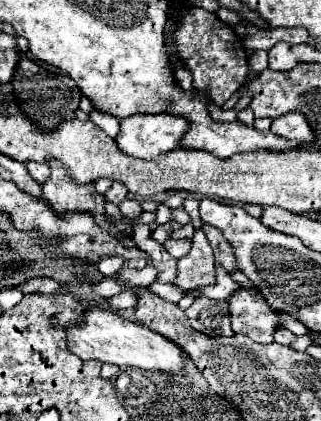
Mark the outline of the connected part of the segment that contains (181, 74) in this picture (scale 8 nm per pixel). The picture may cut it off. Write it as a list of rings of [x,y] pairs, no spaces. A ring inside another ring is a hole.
[[[178,64],[176,71],[175,71],[175,78],[177,81],[179,81],[179,84],[181,85],[182,89],[187,91],[192,91],[192,75],[191,73],[185,69],[183,66],[180,66],[181,64]]]

